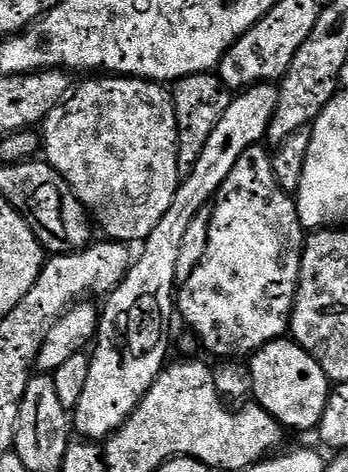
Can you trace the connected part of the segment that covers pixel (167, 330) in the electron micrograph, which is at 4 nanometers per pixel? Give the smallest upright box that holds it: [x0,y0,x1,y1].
[73,83,278,442]

